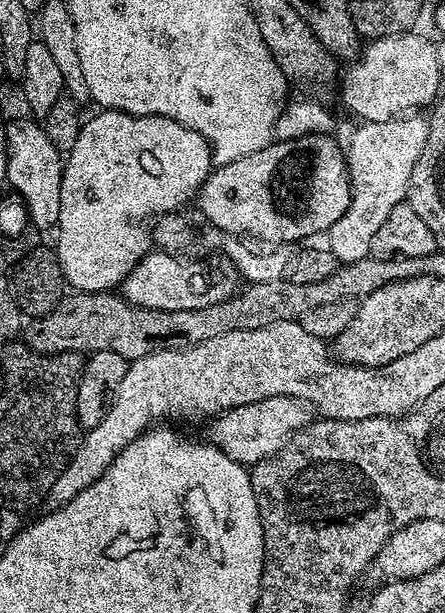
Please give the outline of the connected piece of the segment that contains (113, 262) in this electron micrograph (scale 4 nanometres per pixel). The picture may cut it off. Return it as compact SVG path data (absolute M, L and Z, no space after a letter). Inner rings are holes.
M105 108L99 109L97 112L99 114L95 118L87 117L83 121L80 136L76 136L76 144L72 144L72 148L65 155L62 167L62 183L60 184L60 212L58 213L58 224L56 227L56 233L58 233L56 253L62 274L65 281L75 291L83 294L100 294L121 287L123 280L128 276L128 272L132 272L132 268L136 268L138 261L145 254L151 253L152 250L151 231L147 227L146 230L142 227L142 221L145 218L154 220L163 214L172 214L181 211L189 203L186 201L189 198L191 201L197 195L198 189L202 187L203 180L209 176L212 169L212 151L210 145L206 142L206 138L200 136L200 132L196 132L192 128L180 124L174 118L165 118L164 116L156 116L155 114L142 116L140 114L129 114L123 110L107 110Z

